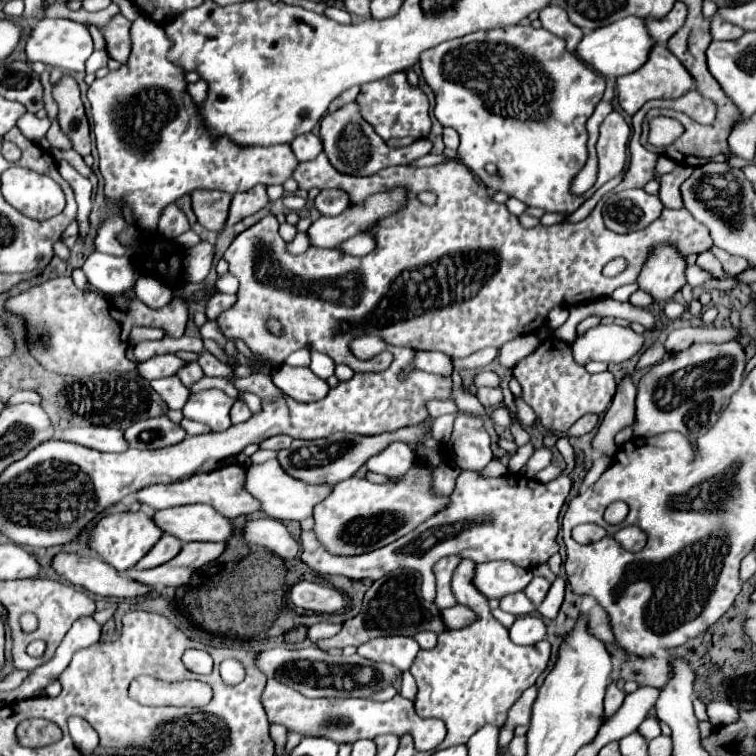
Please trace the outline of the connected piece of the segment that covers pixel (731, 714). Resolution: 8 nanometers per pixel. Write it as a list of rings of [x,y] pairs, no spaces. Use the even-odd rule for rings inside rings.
[[[718,701],[708,705],[708,713],[710,713],[712,725],[728,725],[732,721],[738,721],[738,717],[740,717],[738,707],[734,707],[730,703],[718,703]]]

